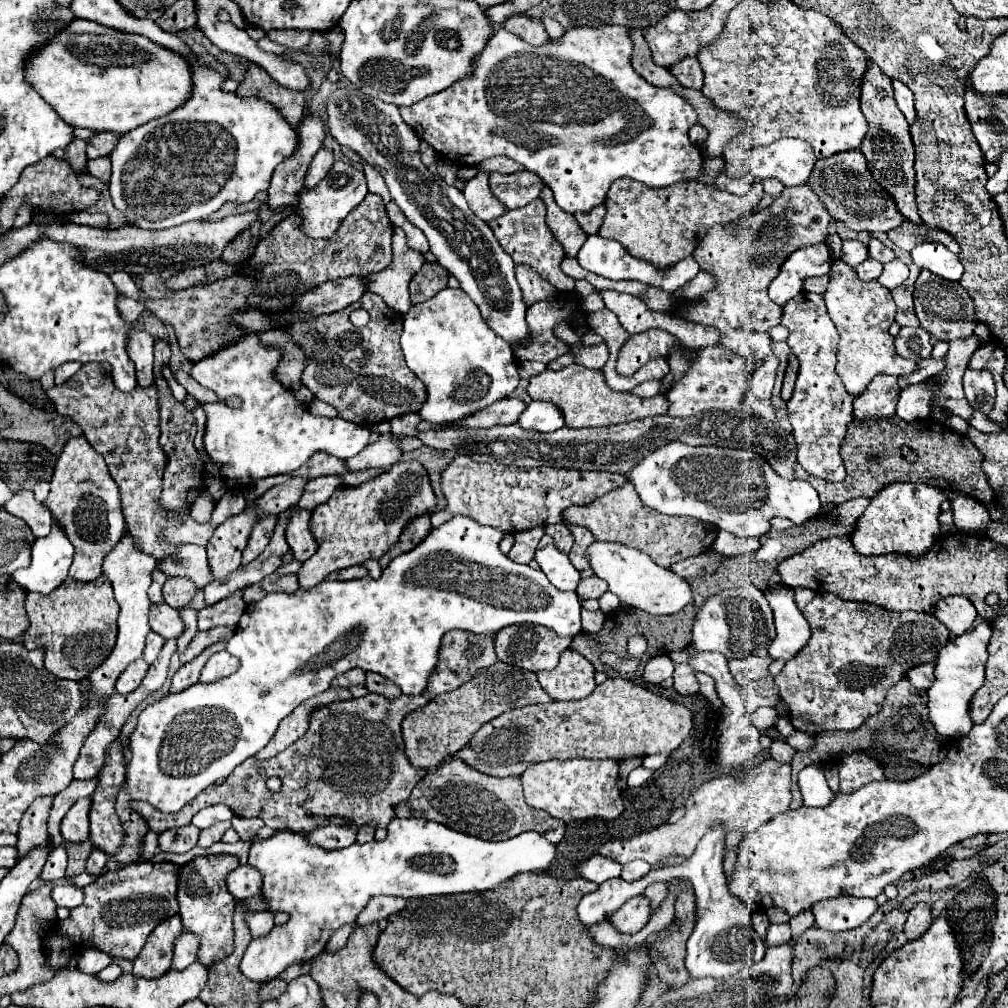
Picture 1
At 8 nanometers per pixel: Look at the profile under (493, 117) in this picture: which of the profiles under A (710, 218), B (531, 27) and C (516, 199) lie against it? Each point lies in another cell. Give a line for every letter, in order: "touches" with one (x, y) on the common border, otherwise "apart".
A: touches (645, 184)
B: touches (524, 39)
C: touches (538, 175)

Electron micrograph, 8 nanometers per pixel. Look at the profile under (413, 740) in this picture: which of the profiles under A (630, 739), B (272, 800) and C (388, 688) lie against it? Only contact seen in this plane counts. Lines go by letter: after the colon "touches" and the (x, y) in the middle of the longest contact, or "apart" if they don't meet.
A: touches (489, 721)
B: touches (403, 739)
C: apart

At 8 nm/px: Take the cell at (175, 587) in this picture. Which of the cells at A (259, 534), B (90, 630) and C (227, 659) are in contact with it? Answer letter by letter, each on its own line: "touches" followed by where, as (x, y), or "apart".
A: apart
B: apart
C: apart

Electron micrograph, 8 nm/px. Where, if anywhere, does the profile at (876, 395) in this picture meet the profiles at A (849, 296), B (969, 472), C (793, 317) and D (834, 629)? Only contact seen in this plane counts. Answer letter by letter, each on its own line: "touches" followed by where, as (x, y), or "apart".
A: touches (874, 378)
B: touches (873, 418)
C: touches (852, 408)
D: apart

